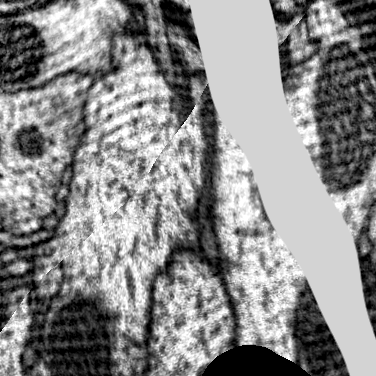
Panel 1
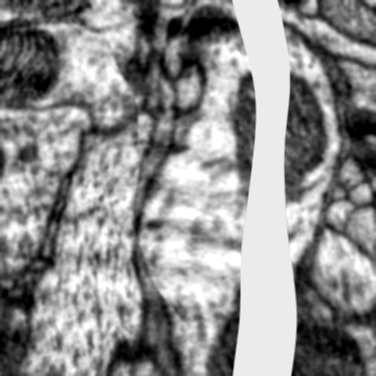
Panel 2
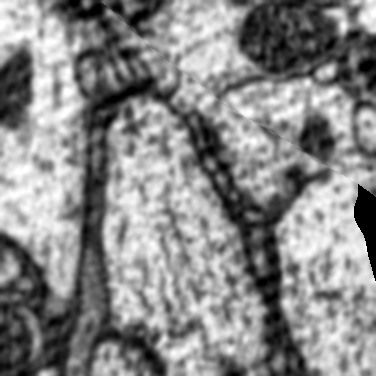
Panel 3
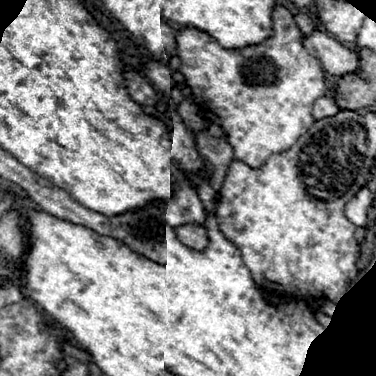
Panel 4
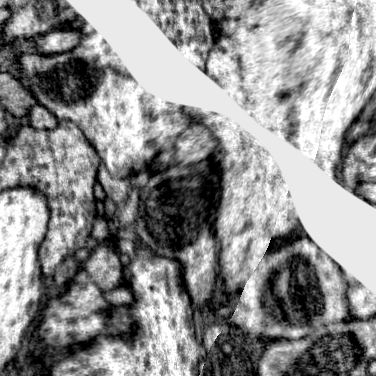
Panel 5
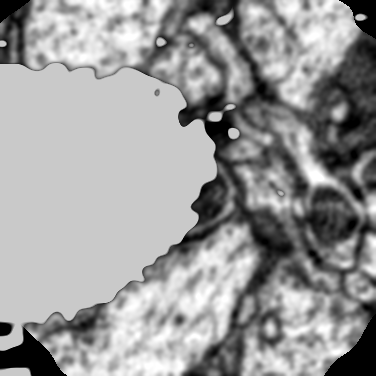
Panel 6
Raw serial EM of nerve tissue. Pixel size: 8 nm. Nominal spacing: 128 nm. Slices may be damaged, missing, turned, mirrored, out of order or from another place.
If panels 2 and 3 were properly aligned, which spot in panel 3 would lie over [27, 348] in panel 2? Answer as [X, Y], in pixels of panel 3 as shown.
[257, 280]

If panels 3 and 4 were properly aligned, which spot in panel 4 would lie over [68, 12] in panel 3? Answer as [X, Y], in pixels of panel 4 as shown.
[237, 301]

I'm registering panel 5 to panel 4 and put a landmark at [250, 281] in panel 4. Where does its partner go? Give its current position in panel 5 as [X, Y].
[217, 56]

